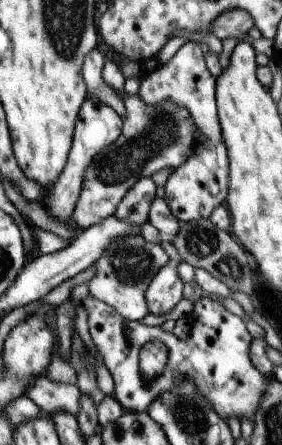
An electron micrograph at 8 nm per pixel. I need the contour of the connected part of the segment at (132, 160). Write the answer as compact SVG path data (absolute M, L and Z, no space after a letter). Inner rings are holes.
M136 95L126 96L125 115L121 119L121 133L110 146L103 148L86 165L82 186L78 193L71 224L81 231L98 224L114 214L123 194L142 177L150 177L162 168L179 167L193 153L195 124L187 108L170 101L148 107Z

